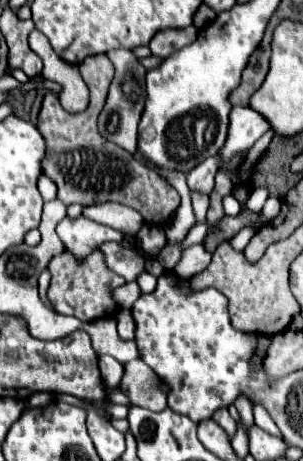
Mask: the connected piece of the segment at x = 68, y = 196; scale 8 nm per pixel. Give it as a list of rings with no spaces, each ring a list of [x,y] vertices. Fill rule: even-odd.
[[[93,55],[79,63],[83,81],[89,87],[89,107],[81,113],[69,113],[61,107],[57,93],[47,93],[41,111],[37,117],[37,129],[45,139],[45,157],[41,161],[43,175],[47,175],[57,185],[57,199],[65,205],[81,205],[89,207],[93,203],[123,203],[143,215],[143,221],[147,225],[163,225],[167,227],[175,211],[179,209],[181,197],[175,191],[173,185],[165,183],[155,171],[149,171],[141,159],[135,155],[129,155],[125,149],[105,143],[105,139],[97,131],[97,115],[101,107],[105,105],[107,87],[113,79],[113,65],[107,55]],[[97,195],[97,197],[95,197]],[[161,213],[161,217],[159,217]]]

